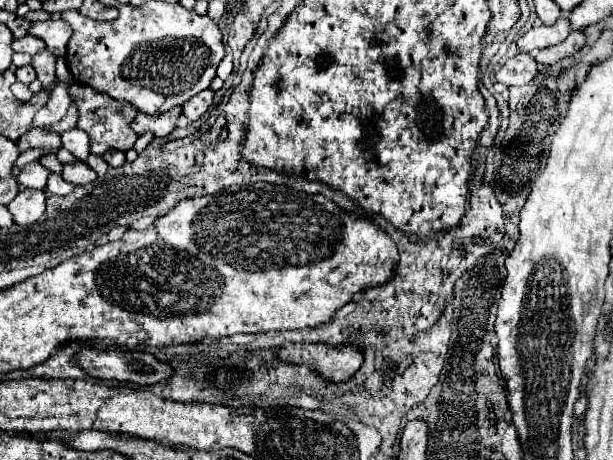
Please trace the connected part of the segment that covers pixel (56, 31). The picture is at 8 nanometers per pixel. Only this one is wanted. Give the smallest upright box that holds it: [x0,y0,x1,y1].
[30,18,72,54]

